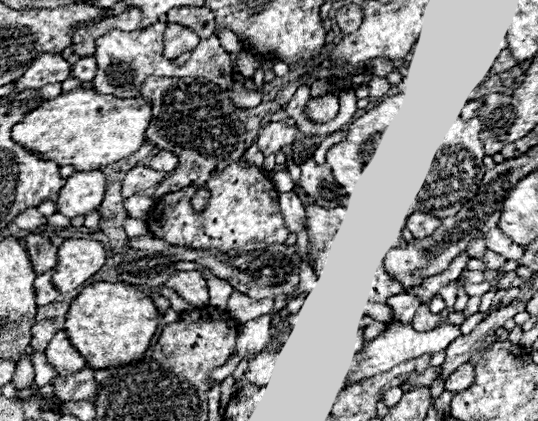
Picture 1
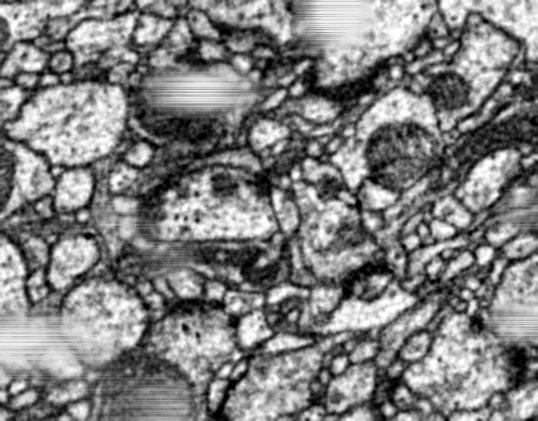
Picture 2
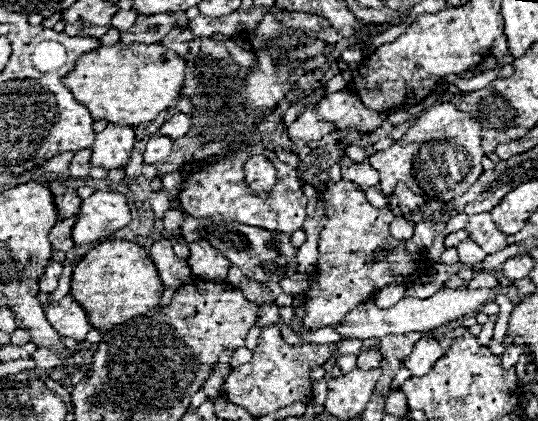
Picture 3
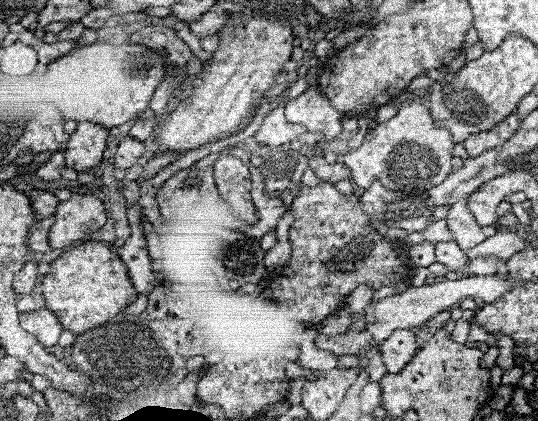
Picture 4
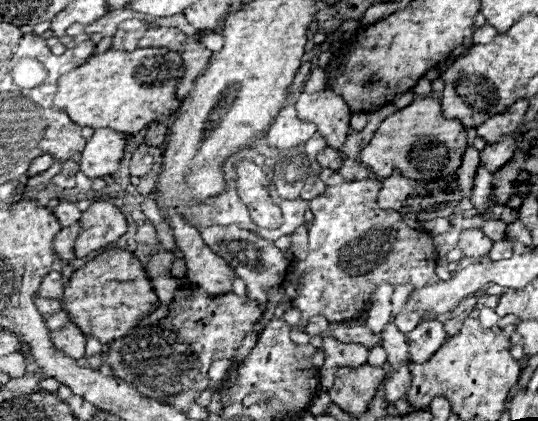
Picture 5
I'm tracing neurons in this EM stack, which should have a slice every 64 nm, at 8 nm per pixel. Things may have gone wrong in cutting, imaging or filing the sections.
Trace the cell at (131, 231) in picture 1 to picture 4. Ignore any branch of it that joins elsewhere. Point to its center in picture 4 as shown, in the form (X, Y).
(134, 254)

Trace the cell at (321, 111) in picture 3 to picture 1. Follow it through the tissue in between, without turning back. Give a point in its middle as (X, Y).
(324, 109)

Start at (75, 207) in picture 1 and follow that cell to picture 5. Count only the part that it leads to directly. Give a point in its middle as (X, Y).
(101, 158)

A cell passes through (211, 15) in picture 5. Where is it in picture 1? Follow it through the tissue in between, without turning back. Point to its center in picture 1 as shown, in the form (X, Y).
(177, 40)

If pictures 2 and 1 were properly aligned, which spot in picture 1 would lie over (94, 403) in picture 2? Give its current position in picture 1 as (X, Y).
(96, 404)

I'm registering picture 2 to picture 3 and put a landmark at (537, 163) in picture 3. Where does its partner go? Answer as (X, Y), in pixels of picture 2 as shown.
(495, 132)

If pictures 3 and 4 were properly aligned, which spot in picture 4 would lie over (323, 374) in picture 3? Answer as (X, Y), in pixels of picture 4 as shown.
(298, 374)

